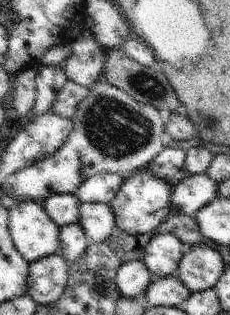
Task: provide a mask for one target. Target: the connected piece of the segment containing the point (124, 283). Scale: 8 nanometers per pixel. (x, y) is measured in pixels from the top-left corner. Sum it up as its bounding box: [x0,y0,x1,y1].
[116,259,155,298]

